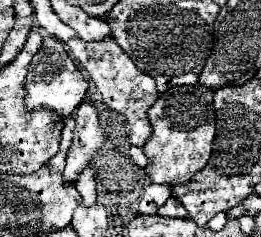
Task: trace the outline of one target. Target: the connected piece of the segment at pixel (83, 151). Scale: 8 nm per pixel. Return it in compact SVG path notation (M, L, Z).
M74 113L76 129L74 139L68 149L66 157L66 169L64 169L64 183L74 185L78 179L78 173L96 157L104 143L104 129L98 121L98 113Z

